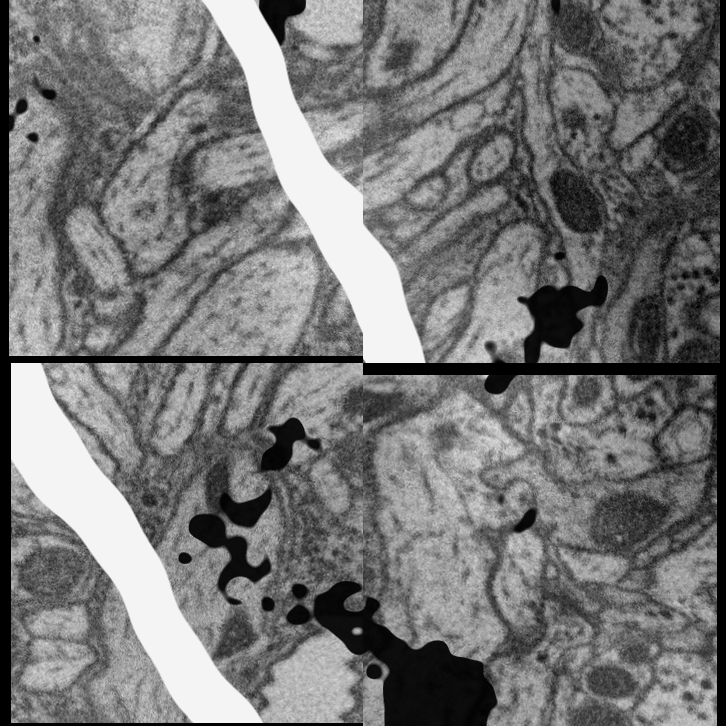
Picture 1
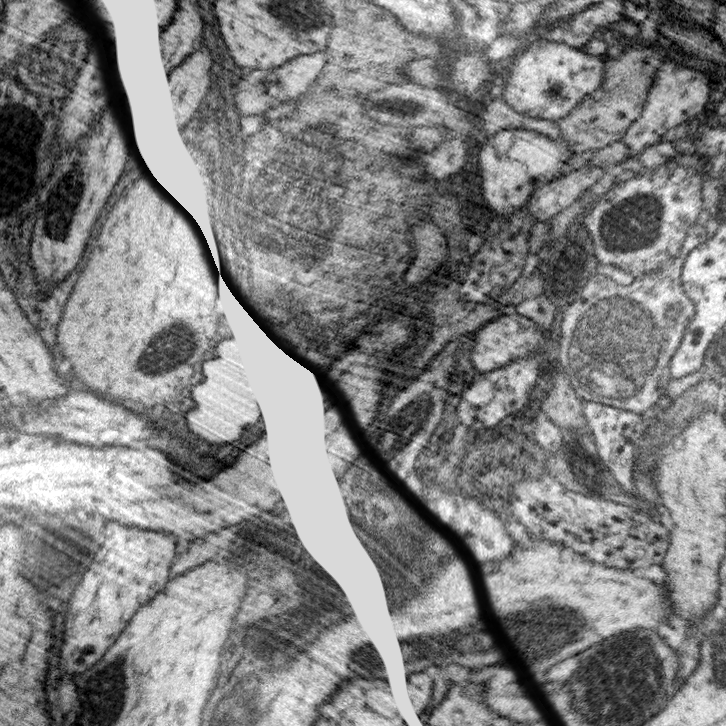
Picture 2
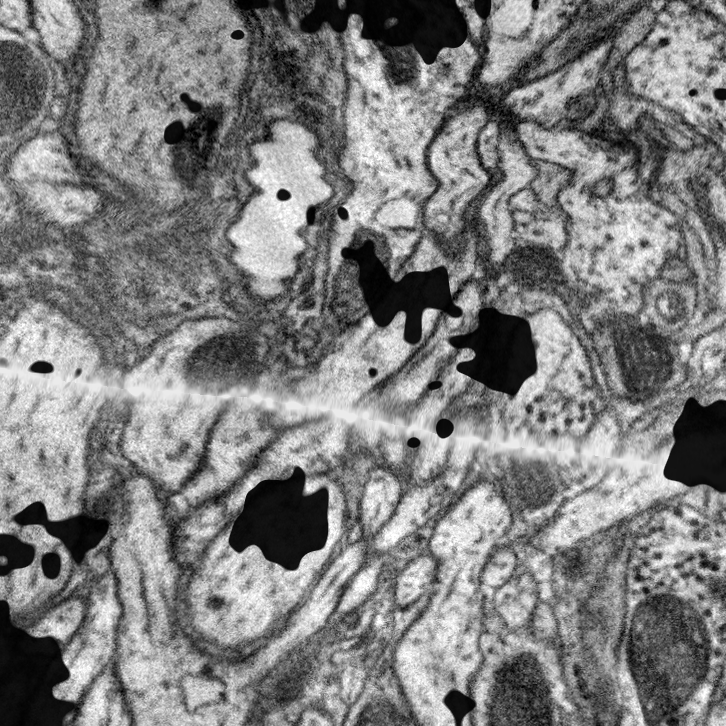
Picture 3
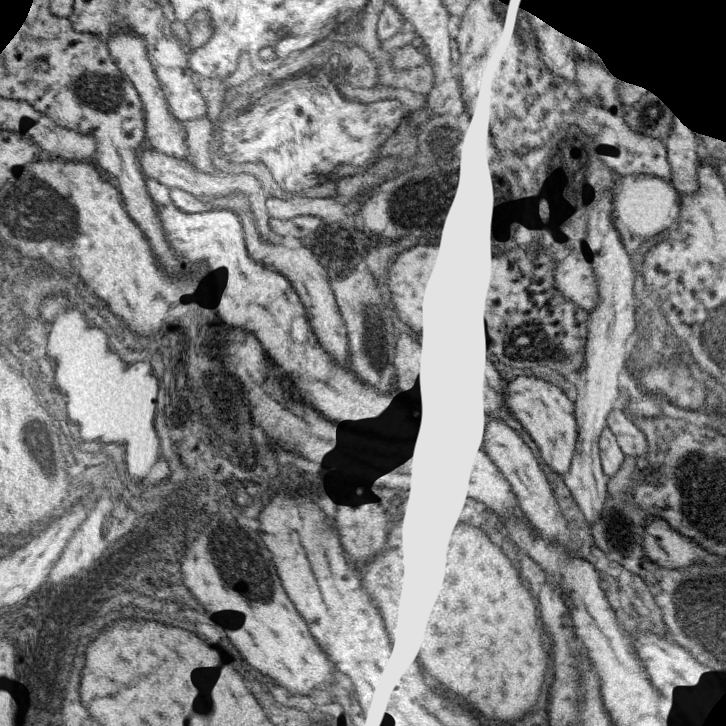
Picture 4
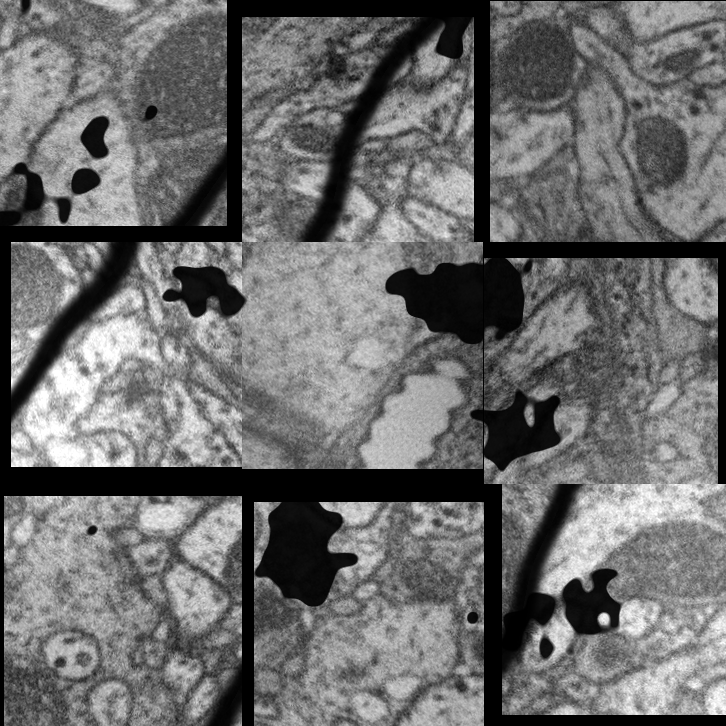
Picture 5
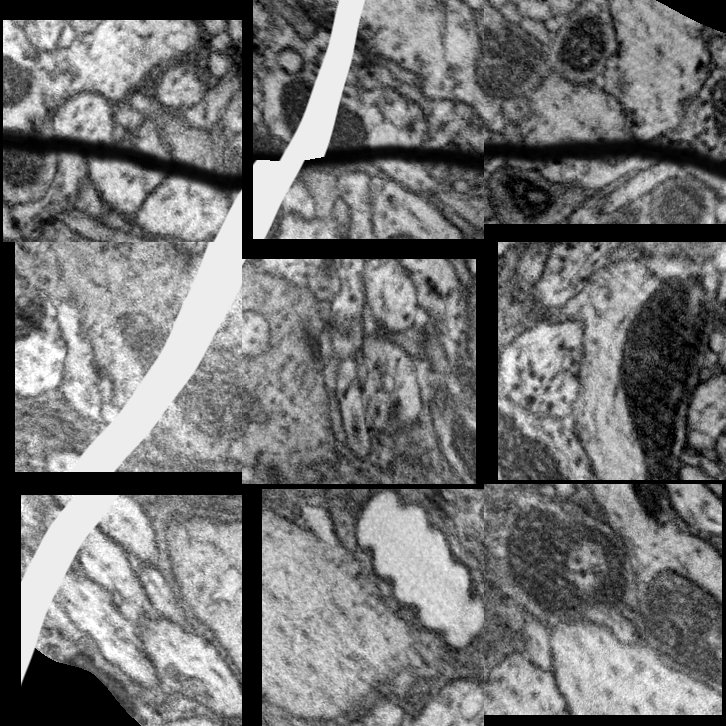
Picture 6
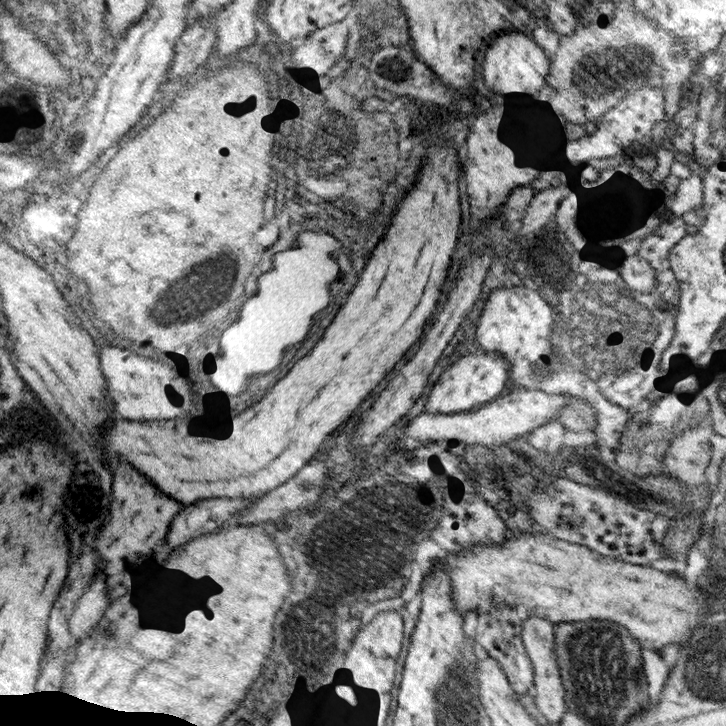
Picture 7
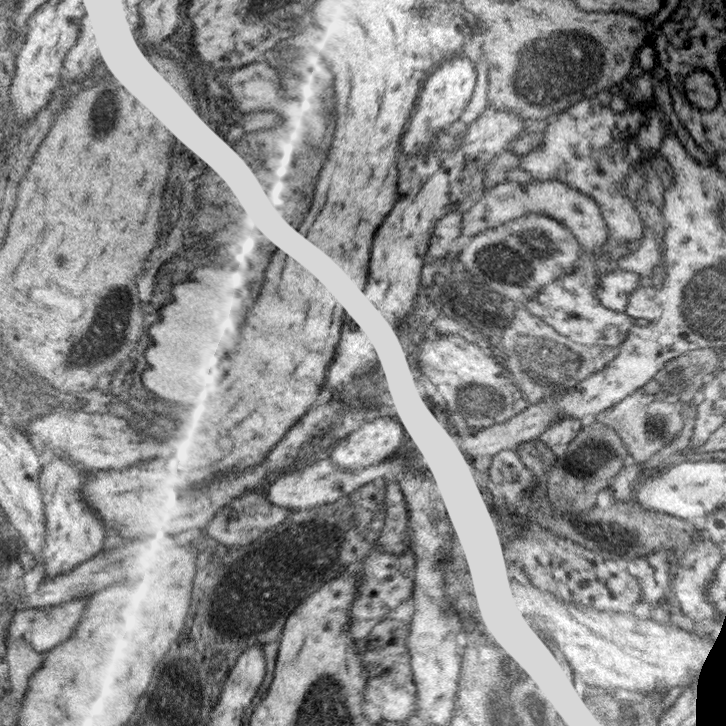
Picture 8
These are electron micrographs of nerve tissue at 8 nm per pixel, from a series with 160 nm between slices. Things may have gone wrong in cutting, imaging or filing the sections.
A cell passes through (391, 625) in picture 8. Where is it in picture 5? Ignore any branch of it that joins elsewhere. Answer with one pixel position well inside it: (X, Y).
(725, 700)

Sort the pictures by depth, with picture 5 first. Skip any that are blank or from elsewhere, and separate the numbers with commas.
5, 6, 2, 7, 8, 1, 3, 4

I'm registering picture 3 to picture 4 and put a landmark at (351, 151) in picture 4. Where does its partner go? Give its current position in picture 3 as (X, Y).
(620, 229)

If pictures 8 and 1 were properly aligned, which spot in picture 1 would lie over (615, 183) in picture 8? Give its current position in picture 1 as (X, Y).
(695, 593)

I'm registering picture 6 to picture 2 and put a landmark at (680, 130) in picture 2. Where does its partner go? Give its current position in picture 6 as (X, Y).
(219, 73)

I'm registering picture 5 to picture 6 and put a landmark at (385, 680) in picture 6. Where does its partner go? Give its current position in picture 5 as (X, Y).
(317, 386)

